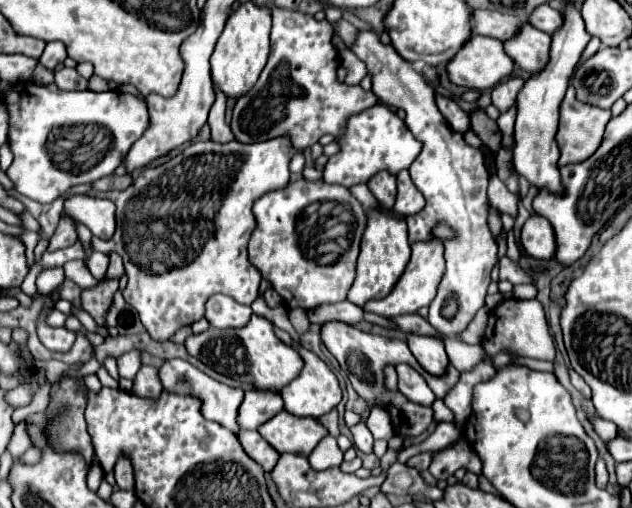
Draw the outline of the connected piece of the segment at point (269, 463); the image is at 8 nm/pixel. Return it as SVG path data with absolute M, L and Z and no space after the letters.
M239 430L237 440L241 442L245 454L251 460L255 460L265 472L269 472L275 466L279 454L261 438L261 434L257 430Z

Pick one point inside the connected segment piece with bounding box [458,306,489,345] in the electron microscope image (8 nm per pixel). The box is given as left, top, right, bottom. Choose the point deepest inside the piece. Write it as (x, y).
(472, 335)

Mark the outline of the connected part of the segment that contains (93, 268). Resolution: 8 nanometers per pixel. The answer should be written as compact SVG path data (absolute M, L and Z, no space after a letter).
M93 252L93 256L89 258L87 262L87 268L89 272L97 278L97 280L103 280L105 278L105 272L109 268L109 256L103 254L103 252Z

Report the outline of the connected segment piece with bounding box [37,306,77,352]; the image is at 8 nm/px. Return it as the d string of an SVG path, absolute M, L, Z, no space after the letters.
M45 306L43 312L37 318L37 336L41 344L53 352L69 352L71 346L75 344L77 334L67 330L67 328L53 328L47 324L47 314L51 312L51 306Z

